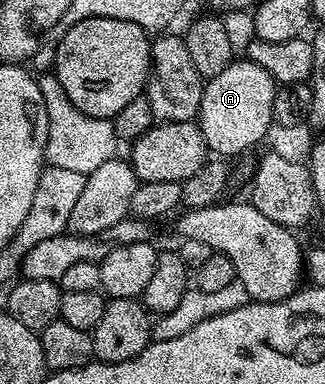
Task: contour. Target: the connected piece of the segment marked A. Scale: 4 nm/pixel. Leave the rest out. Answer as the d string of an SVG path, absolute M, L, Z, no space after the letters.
M233 59L218 75L207 78L202 91L198 124L209 150L224 159L252 149L273 128L272 112L278 82L258 63L247 59Z

